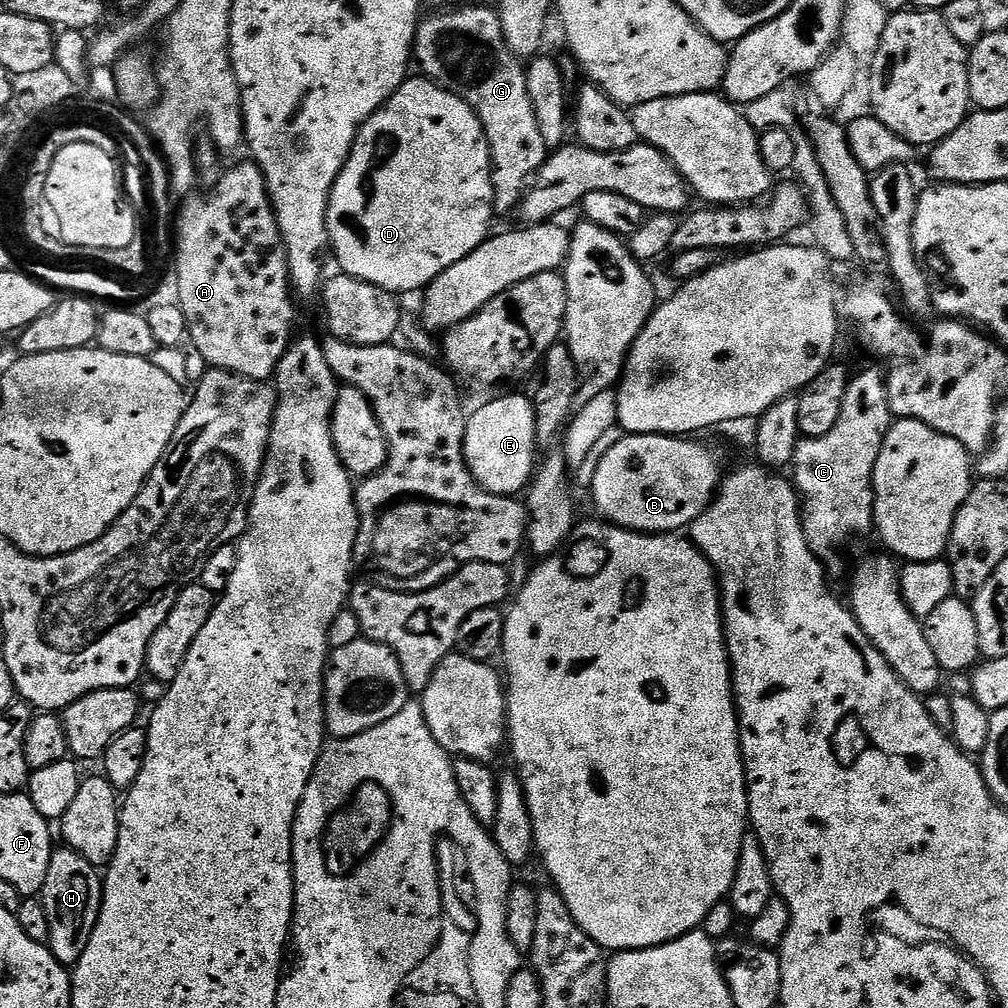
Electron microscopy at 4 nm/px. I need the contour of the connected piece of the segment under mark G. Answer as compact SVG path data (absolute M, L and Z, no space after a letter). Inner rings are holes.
M468 4L465 8L453 6L447 10L437 11L432 17L421 19L416 30L416 43L414 45L414 60L427 79L432 80L435 84L452 92L455 96L460 96L467 104L472 107L474 114L482 122L484 133L488 139L488 149L492 155L492 207L497 213L512 212L515 213L520 207L520 202L524 198L525 192L528 191L528 185L532 183L537 172L543 166L545 160L550 155L550 150L546 146L546 142L542 142L542 134L538 130L538 118L534 118L534 106L530 102L530 94L526 90L526 68L517 56L512 53L510 46L506 46L506 38L502 30L502 22L500 21L500 13L495 7L487 8L484 4Z

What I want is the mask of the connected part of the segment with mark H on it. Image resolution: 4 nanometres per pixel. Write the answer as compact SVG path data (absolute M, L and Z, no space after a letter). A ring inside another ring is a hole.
M60 846L52 853L50 870L46 870L46 882L42 899L46 918L50 918L48 949L54 958L65 966L74 966L82 958L86 946L90 946L90 934L98 922L100 903L104 897L101 873L82 854L73 848Z

